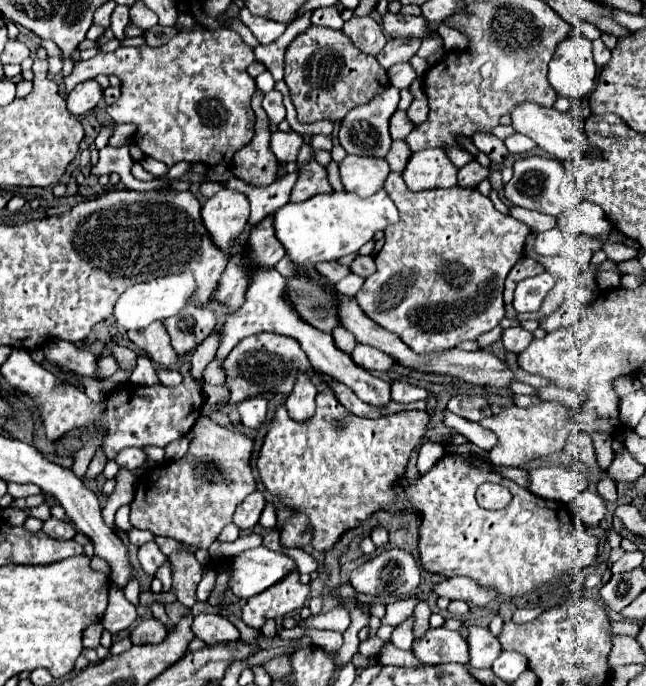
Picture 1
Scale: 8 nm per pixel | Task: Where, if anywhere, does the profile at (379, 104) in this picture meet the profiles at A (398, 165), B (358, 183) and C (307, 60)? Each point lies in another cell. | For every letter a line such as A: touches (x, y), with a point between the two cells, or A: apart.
A: touches (390, 149)
B: touches (366, 156)
C: touches (364, 103)

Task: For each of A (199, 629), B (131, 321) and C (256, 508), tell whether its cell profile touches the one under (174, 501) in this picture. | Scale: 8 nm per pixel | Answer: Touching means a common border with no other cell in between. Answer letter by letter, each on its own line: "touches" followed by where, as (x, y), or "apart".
A: apart
B: apart
C: touches (240, 503)

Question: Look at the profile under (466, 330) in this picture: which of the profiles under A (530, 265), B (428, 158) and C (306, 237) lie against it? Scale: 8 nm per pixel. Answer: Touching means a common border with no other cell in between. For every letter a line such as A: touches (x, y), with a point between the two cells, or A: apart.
A: touches (505, 280)
B: touches (424, 189)
C: touches (395, 207)

